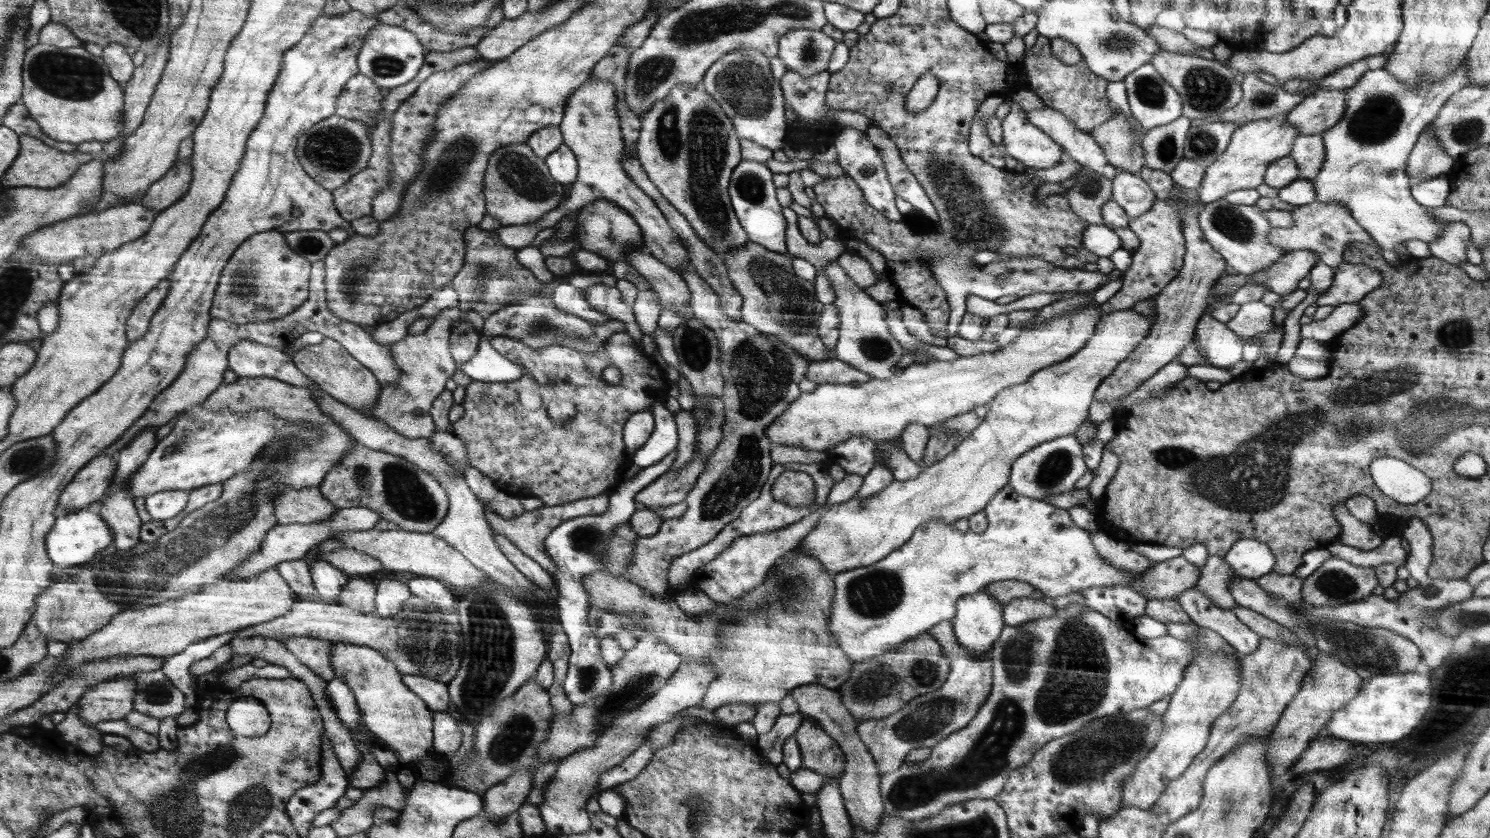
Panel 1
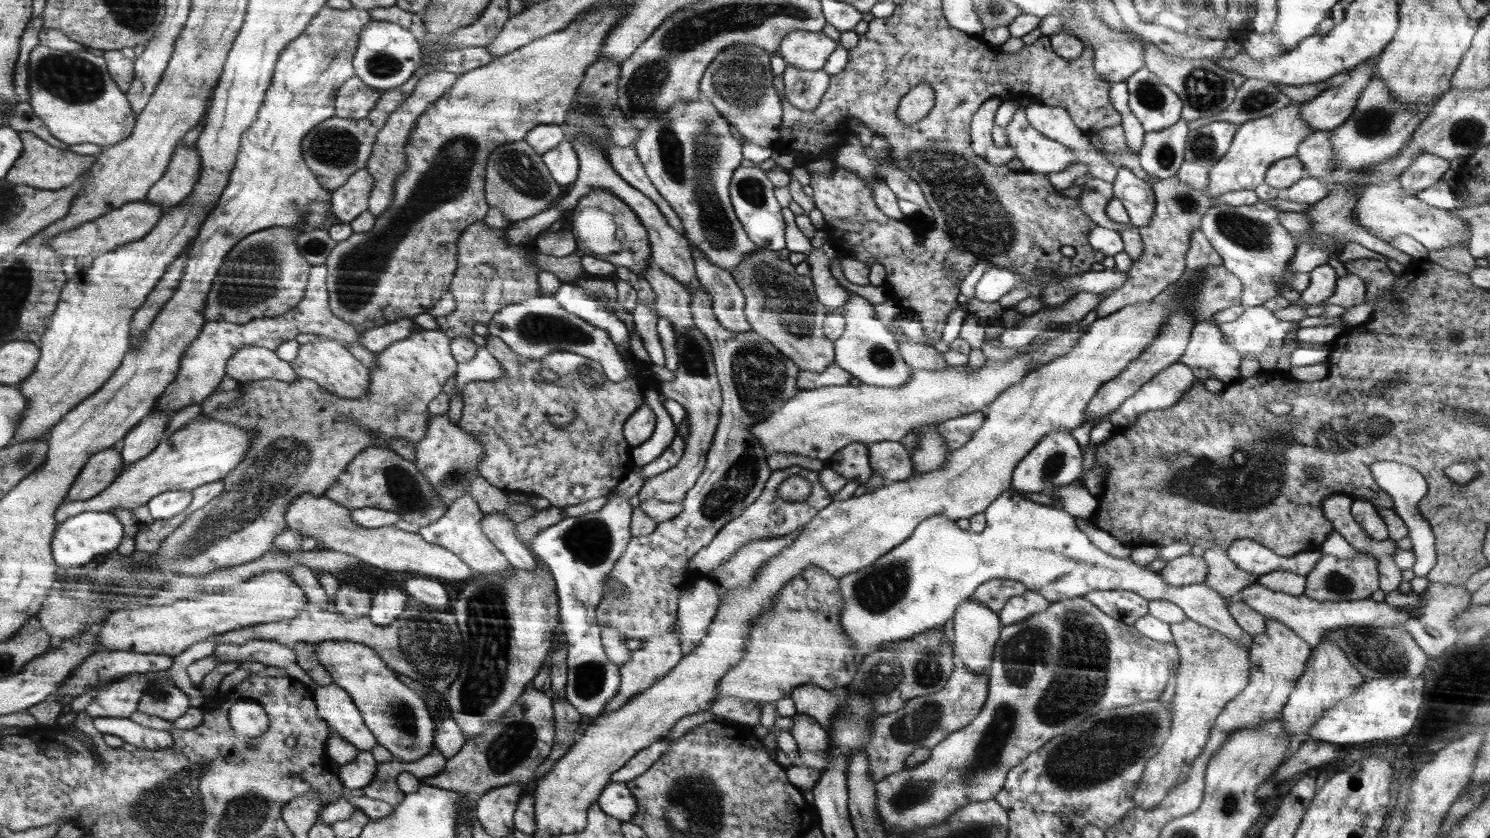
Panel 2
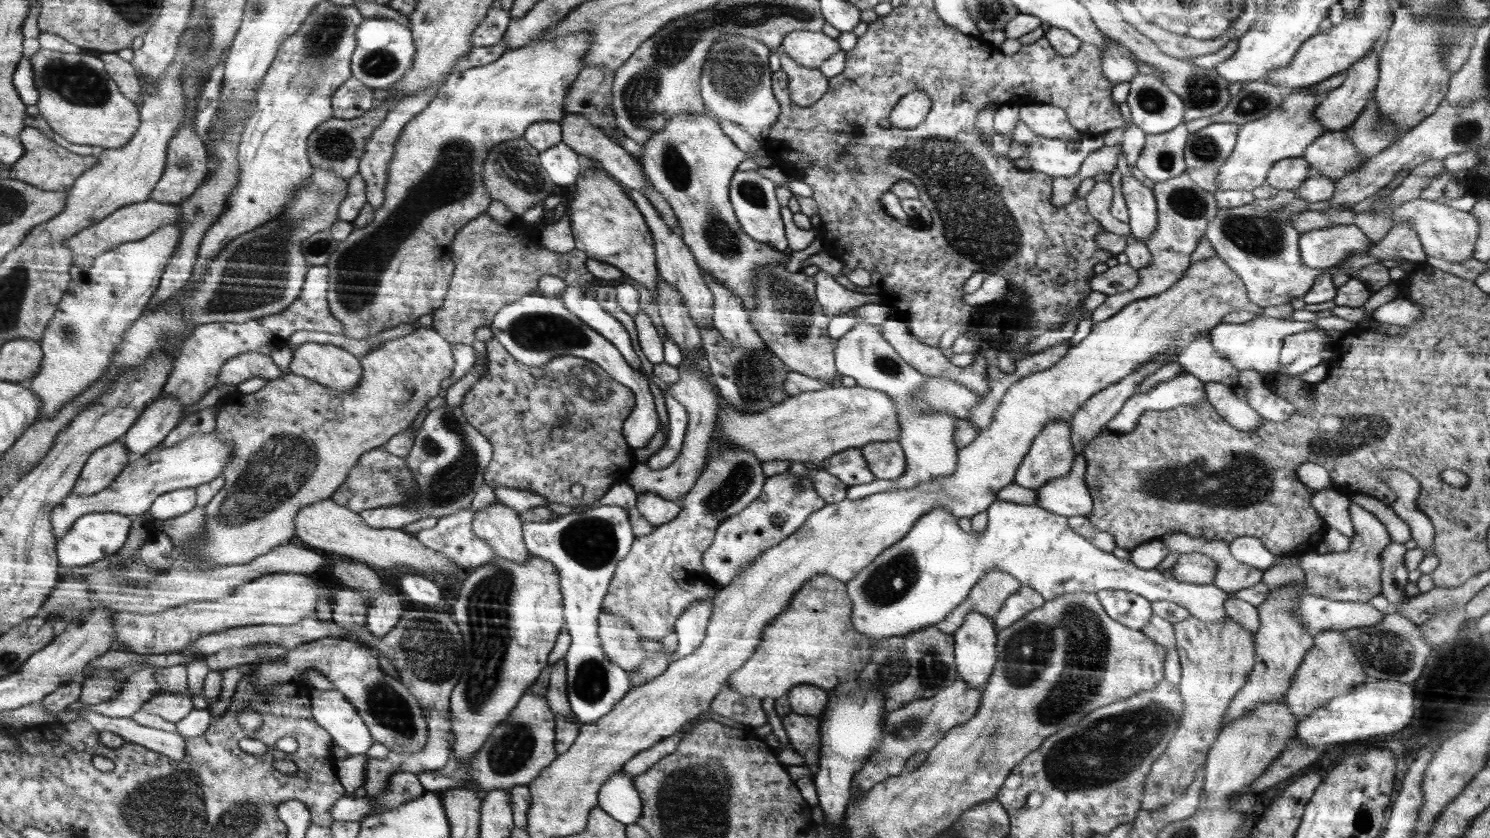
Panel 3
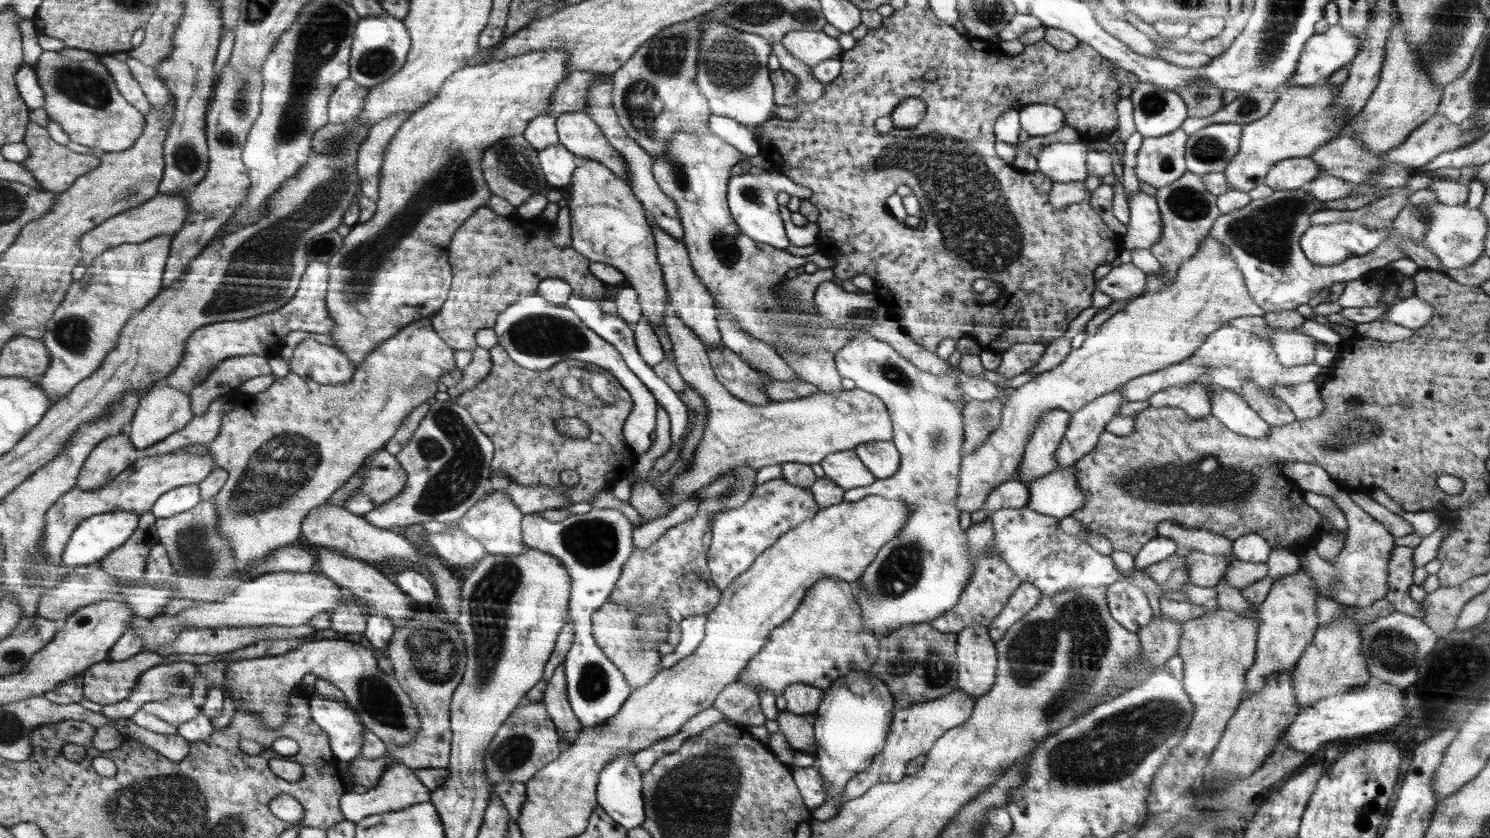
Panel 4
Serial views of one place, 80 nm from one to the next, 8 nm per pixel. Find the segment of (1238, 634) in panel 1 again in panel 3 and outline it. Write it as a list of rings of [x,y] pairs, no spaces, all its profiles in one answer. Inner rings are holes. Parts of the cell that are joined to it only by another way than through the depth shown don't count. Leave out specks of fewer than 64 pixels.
[[[1005,500],[996,501],[991,513],[992,523],[984,535],[964,532],[958,526],[952,512],[944,508],[936,508],[935,511],[930,511],[920,518],[911,528],[910,534],[904,536],[894,546],[888,547],[858,575],[846,582],[847,596],[851,597],[854,604],[851,621],[855,629],[862,636],[875,642],[878,639],[910,635],[911,632],[920,631],[924,627],[932,627],[943,621],[945,616],[960,605],[978,579],[992,569],[1008,572],[1023,585],[1037,590],[1046,601],[1080,591],[1096,593],[1106,589],[1120,589],[1135,592],[1150,602],[1155,600],[1175,602],[1189,610],[1192,617],[1209,623],[1219,623],[1227,616],[1224,603],[1232,597],[1230,593],[1220,590],[1214,584],[1178,582],[1166,578],[1156,568],[1144,570],[1133,562],[1122,561],[1113,553],[1096,548],[1086,538],[1072,531],[1067,523],[1069,518],[1066,516],[1048,512],[1035,504],[1016,504]]]

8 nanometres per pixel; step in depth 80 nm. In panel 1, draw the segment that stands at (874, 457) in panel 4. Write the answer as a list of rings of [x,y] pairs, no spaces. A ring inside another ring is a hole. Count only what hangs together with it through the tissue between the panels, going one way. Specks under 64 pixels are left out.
[[[879,441],[877,444],[877,462],[878,460],[885,462],[894,481],[917,478],[924,469],[919,462],[910,460],[910,457],[898,445],[886,441]]]

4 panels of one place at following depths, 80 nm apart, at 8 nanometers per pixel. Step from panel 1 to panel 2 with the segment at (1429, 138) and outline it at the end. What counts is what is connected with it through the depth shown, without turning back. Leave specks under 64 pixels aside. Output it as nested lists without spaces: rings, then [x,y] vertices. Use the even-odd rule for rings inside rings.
[[[1421,152],[1418,158],[1399,176],[1401,189],[1410,196],[1441,180],[1450,168],[1450,161],[1429,152]]]

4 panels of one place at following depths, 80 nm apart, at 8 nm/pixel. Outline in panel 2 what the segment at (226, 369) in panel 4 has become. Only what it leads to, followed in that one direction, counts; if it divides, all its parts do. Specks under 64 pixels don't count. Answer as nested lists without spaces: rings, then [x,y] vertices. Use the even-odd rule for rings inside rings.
[[[244,346],[237,351],[227,362],[227,374],[238,384],[266,378],[285,382],[298,380],[289,362],[280,359],[275,351],[258,346]]]

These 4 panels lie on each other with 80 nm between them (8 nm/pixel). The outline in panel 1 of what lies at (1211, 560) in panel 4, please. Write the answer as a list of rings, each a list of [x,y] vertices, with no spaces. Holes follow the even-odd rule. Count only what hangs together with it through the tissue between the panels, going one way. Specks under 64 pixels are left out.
[[[1180,555],[1164,562],[1155,562],[1140,577],[1129,582],[1147,600],[1174,599],[1185,590],[1196,586],[1200,567]]]

